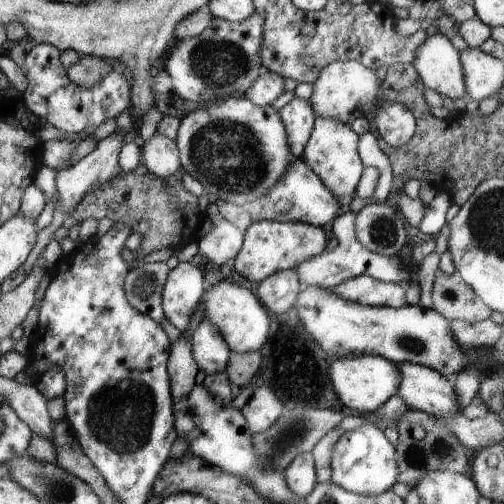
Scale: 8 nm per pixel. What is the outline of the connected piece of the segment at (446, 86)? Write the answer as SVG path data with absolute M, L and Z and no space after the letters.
M441 33L427 36L416 49L412 64L426 88L452 100L464 96L464 73L459 51L448 37Z

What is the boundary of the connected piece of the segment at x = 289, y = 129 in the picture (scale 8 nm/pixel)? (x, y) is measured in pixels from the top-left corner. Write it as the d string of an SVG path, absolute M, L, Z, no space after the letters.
M295 97L279 110L286 124L287 141L291 154L300 159L317 119L309 100Z

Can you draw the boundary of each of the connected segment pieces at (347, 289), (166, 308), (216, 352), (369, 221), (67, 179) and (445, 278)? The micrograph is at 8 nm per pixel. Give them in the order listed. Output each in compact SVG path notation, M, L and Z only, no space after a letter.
M362 275L335 286L334 290L350 302L368 306L401 307L408 305L405 300L409 282L387 283L371 276Z
M181 262L170 271L164 283L161 294L161 305L165 318L182 332L188 327L192 314L203 300L204 291L207 289L204 275L205 267L194 267L189 262Z
M203 318L192 334L191 347L194 362L206 375L224 373L231 356L231 349L217 326Z
M388 201L366 204L355 218L357 238L368 250L396 257L406 244L404 218Z
M119 127L97 142L96 148L77 165L56 173L55 183L66 216L95 184L114 178L121 170L119 152L125 132Z
M438 269L435 272L432 300L432 309L450 321L480 322L489 319L493 311L456 271L445 273Z

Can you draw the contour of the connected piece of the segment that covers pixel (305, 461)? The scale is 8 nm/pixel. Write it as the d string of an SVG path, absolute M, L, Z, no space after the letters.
M311 453L296 456L283 470L283 475L291 491L303 501L318 484L318 468Z

